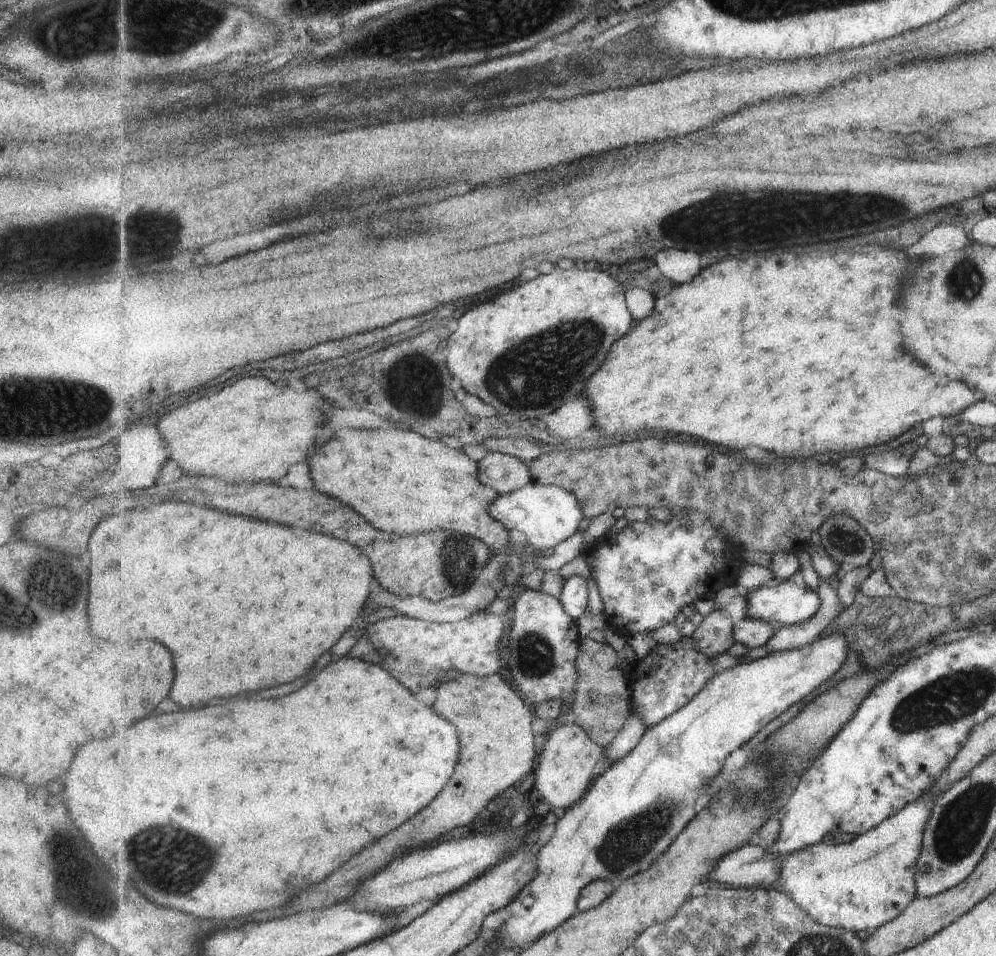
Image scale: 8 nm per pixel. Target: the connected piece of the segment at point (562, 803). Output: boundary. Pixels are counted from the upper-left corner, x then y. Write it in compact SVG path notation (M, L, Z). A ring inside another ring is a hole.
M577 722L565 723L553 729L541 754L535 771L535 786L548 804L569 810L591 788L595 778L606 772L613 762L607 759L607 750L600 747Z

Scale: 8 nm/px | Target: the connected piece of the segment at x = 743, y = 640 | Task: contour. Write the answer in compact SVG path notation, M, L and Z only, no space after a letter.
M747 616L736 623L733 629L736 642L745 646L747 650L763 648L776 632L776 626Z

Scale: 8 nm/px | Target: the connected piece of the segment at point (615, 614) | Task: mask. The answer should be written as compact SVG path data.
M677 508L670 511L670 521L662 522L651 517L644 521L629 521L620 531L611 528L600 539L600 545L592 554L591 575L605 600L605 614L611 626L624 628L626 635L632 631L652 633L675 622L681 612L688 611L689 604L703 599L705 594L711 594L713 580L717 582L719 572L725 572L721 566L727 566L729 558L739 558L739 548L733 548L729 540L725 540L723 546L723 536L707 514L693 508L681 510L684 512L681 516L677 514Z

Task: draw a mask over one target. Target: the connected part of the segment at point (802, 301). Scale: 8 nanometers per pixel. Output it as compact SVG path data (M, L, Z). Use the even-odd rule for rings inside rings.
M865 246L855 250L833 250L833 252L855 252L853 254L825 254L823 258L813 258L809 254L793 254L793 252L781 252L773 254L769 258L757 256L749 260L723 260L713 264L711 268L703 270L695 282L691 284L676 285L673 294L660 294L659 320L657 310L655 316L645 318L637 328L631 330L631 334L623 336L615 346L611 348L611 354L607 356L607 362L601 370L595 372L593 378L589 378L583 396L589 398L593 404L595 422L601 430L601 434L635 434L639 430L661 430L671 434L689 434L699 440L705 440L715 446L725 446L733 450L745 450L749 446L761 446L769 452L775 452L779 456L787 458L805 458L815 456L823 452L851 452L851 450L863 450L873 448L879 444L887 444L901 434L905 434L913 424L919 424L931 416L953 416L961 412L965 406L979 400L979 394L971 390L965 382L957 382L957 396L935 396L937 392L937 378L931 370L921 366L917 360L909 358L907 352L899 346L895 346L895 320L899 316L897 308L897 292L901 286L903 276L907 274L907 256L889 250L883 246Z

